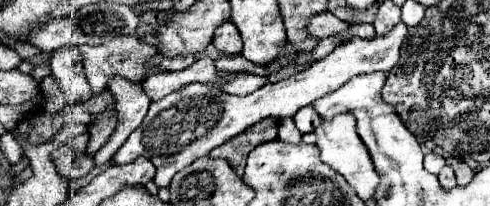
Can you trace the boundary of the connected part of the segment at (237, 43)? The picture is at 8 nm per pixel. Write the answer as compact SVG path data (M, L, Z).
M224 22L216 34L212 44L218 48L220 54L232 56L232 54L240 54L242 52L242 38L238 34L238 28L232 22Z

